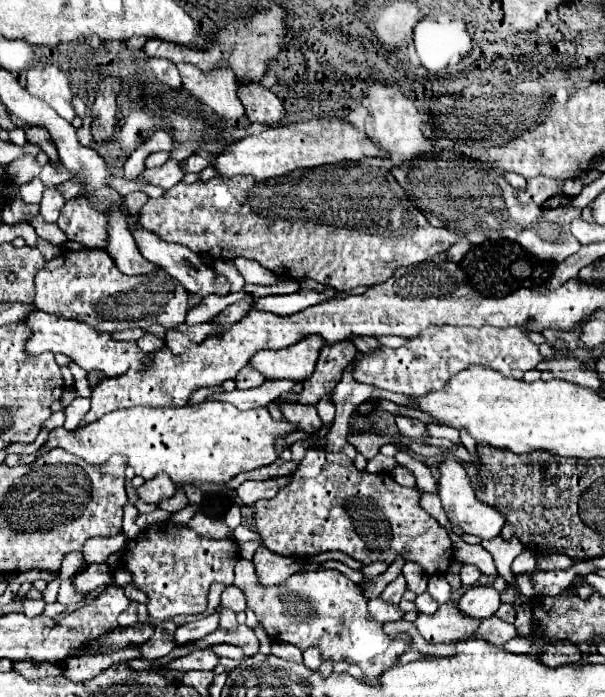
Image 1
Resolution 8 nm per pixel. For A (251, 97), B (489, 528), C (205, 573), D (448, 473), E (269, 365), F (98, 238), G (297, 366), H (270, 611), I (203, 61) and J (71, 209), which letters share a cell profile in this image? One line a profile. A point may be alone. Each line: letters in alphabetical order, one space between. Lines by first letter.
A
B D
C
E G
F J
H
I

